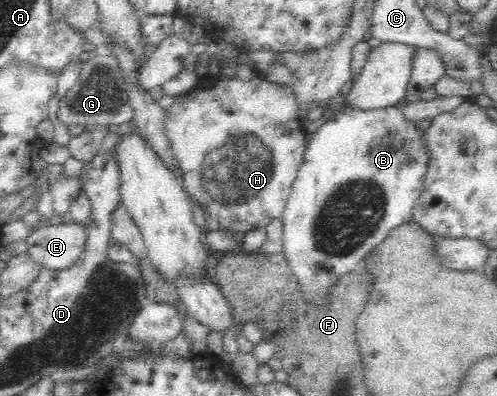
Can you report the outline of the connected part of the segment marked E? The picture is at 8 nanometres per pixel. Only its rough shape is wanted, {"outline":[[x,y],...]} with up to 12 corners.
{"outline":[[63,220],[26,238],[46,269],[69,268],[87,243],[85,226]]}

